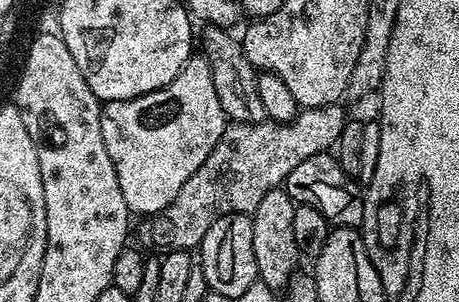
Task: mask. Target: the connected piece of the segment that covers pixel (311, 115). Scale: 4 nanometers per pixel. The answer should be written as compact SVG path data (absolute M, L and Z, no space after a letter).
M336 103L329 104L327 108L307 108L299 111L298 117L291 120L289 124L227 123L220 142L214 147L212 154L204 158L200 170L196 170L196 174L192 174L192 178L188 178L188 182L180 186L180 194L176 194L176 198L172 198L172 202L168 202L164 210L160 210L155 216L145 217L139 228L137 225L136 236L138 232L139 238L150 248L162 248L161 250L166 252L185 252L197 249L201 245L204 234L208 234L216 218L233 212L253 214L256 206L260 206L260 198L264 198L268 190L279 187L286 176L292 174L292 170L296 170L300 162L304 162L304 158L312 158L321 152L330 152L337 145L341 131L344 130L348 121L348 115L342 107L341 103Z

